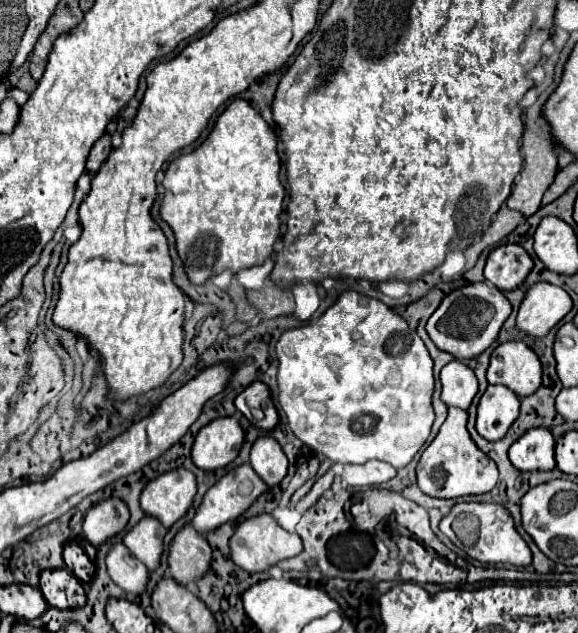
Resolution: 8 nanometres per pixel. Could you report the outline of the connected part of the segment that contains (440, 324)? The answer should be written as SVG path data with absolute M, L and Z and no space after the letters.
M487 281L469 283L445 295L441 305L429 317L425 331L441 351L451 353L455 359L475 359L497 339L499 329L509 313L511 303L495 285Z

